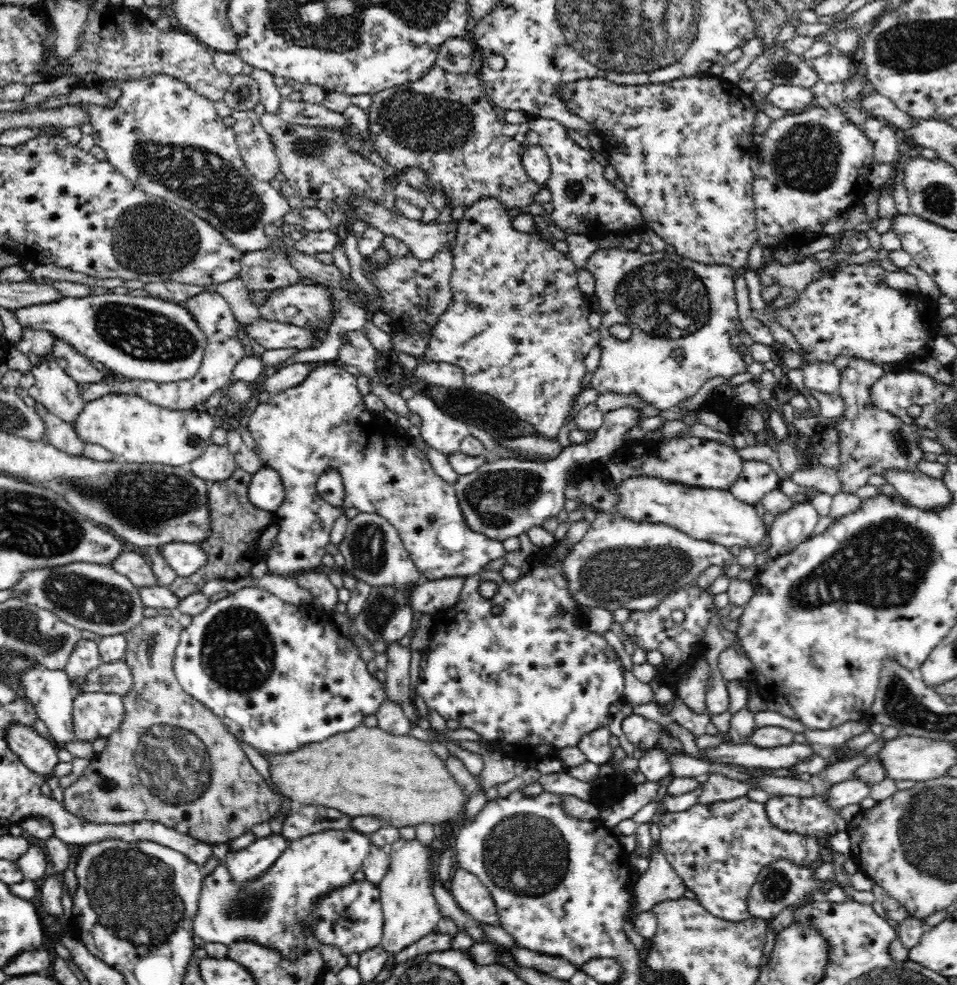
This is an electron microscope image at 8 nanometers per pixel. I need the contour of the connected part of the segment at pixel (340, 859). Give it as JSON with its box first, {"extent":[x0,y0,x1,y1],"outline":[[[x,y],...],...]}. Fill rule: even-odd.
{"extent":[193,828,371,958],"outline":[[[350,828],[309,834],[291,841],[277,861],[257,879],[236,887],[226,869],[228,843],[211,845],[213,856],[221,864],[203,880],[199,910],[193,918],[193,933],[205,943],[228,945],[253,940],[279,950],[283,956],[296,958],[307,952],[302,930],[308,930],[310,912],[324,894],[353,881],[352,876],[363,865],[371,846],[368,834]],[[293,948],[303,948],[303,951],[296,953]]]}

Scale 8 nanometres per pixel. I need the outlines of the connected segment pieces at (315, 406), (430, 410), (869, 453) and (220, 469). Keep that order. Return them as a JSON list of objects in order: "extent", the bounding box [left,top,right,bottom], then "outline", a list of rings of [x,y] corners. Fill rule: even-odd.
[{"extent":[247,363,506,581],"outline":[[[338,363],[312,368],[312,372],[308,372],[300,384],[271,395],[266,402],[254,404],[247,428],[255,440],[263,464],[277,470],[284,485],[284,500],[274,513],[279,533],[264,558],[269,573],[294,575],[320,566],[327,553],[326,546],[330,544],[330,530],[334,520],[348,508],[379,514],[396,527],[411,559],[428,581],[448,576],[471,577],[503,561],[506,550],[502,543],[468,526],[455,493],[455,485],[436,474],[424,452],[408,436],[400,436],[396,432],[393,419],[384,420],[382,414],[378,417],[376,412],[366,408],[357,389],[357,378]],[[327,468],[336,468],[342,477],[345,496],[340,506],[324,501],[316,491],[318,476]],[[430,516],[434,516],[433,522],[428,519]]]},{"extent":[405,393,514,457],"outline":[[[416,393],[412,398],[405,400],[410,414],[418,414],[421,418],[422,426],[420,433],[432,448],[440,450],[442,454],[452,454],[460,451],[460,440],[466,436],[476,436],[485,444],[485,447],[492,452],[498,453],[500,457],[514,457],[514,453],[504,447],[498,447],[498,443],[492,438],[492,434],[486,434],[478,430],[476,426],[464,424],[450,414],[442,412],[434,402]]]},{"extent":[835,357,924,493],"outline":[[[849,357],[849,363],[840,372],[839,396],[846,405],[842,422],[835,428],[840,431],[841,467],[837,471],[843,482],[843,491],[852,493],[866,484],[868,476],[882,474],[888,468],[916,470],[924,452],[920,449],[920,432],[904,423],[890,411],[870,403],[870,386],[885,373],[884,367],[863,358]]]},{"extent":[188,443,237,483],"outline":[[[215,443],[208,446],[188,467],[194,475],[209,483],[230,478],[237,468],[235,458],[228,447]]]}]

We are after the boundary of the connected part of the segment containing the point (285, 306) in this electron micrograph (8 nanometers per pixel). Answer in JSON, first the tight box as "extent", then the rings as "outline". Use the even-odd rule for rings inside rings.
{"extent":[259,283,332,332],"outline":[[[305,283],[276,289],[276,292],[259,308],[262,318],[269,321],[296,324],[298,326],[322,329],[327,332],[331,325],[332,296],[326,286]]]}

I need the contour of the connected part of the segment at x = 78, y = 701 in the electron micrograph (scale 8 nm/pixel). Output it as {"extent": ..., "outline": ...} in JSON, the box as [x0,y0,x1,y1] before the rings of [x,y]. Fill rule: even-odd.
{"extent":[72,692,122,742],"outline":[[[104,692],[76,693],[72,708],[72,742],[108,738],[122,724],[122,697]]]}

